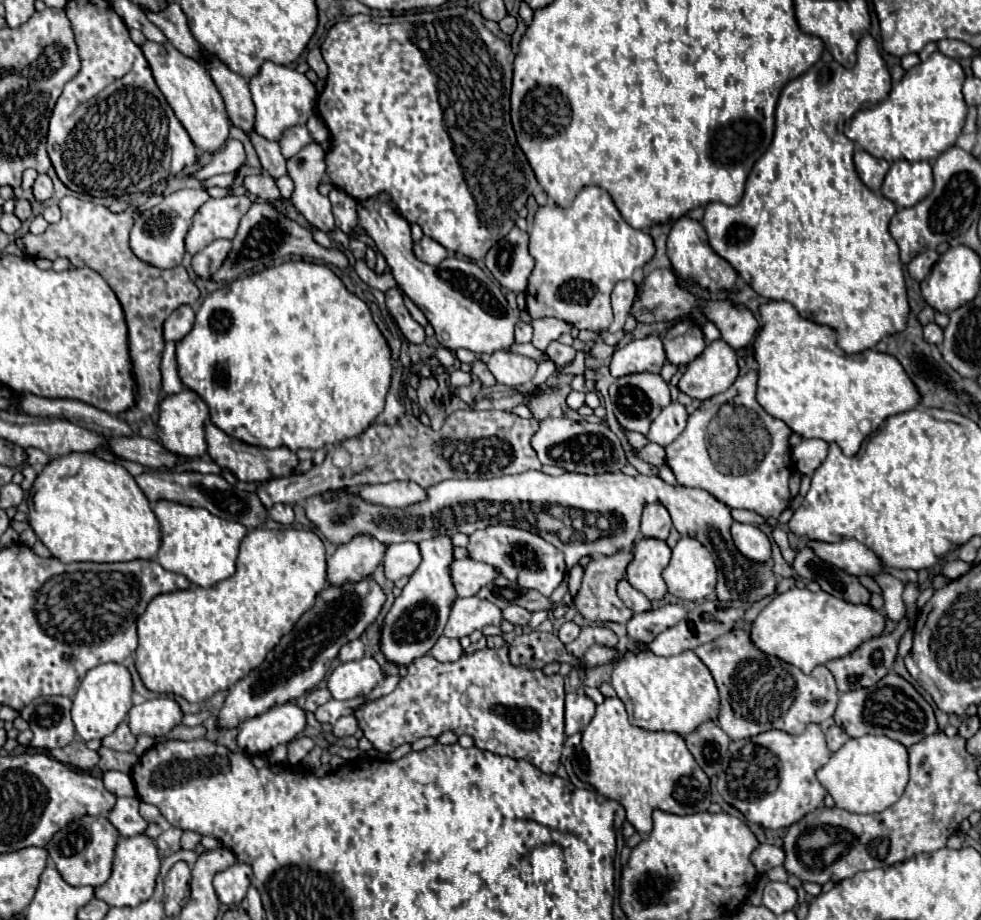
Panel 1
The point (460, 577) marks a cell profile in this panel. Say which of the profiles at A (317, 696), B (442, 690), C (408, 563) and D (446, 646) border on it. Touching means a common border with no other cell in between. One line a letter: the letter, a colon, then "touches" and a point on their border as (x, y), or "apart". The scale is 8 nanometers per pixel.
A: apart
B: apart
C: apart
D: apart

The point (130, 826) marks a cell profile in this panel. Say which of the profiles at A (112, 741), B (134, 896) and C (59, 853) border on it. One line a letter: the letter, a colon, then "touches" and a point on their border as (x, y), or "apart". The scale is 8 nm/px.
A: apart
B: touches (133, 835)
C: touches (113, 825)

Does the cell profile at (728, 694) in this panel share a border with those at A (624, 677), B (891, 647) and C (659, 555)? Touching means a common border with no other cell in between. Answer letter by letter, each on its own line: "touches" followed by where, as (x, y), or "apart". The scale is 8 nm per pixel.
A: touches (713, 680)
B: touches (833, 677)
C: apart

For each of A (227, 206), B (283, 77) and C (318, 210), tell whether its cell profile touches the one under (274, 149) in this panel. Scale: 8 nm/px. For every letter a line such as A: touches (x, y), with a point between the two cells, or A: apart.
A: apart
B: touches (265, 137)
C: touches (285, 167)

